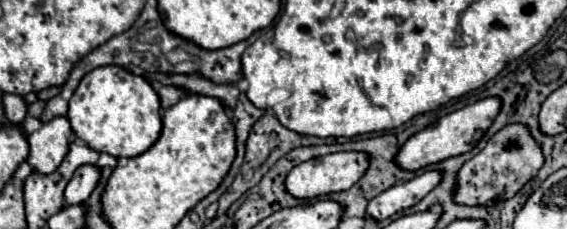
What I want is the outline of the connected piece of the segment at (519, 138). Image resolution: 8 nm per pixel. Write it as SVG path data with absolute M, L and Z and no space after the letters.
M513 123L505 125L505 129L497 131L489 143L479 151L475 157L471 157L457 175L457 191L455 201L463 205L493 205L499 199L513 197L527 181L531 181L537 171L543 167L545 157L541 151L541 145L533 139L527 125Z

